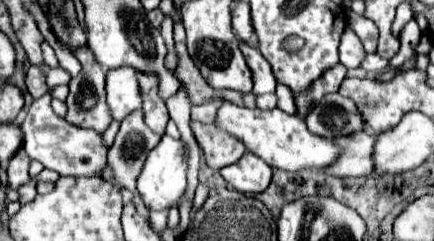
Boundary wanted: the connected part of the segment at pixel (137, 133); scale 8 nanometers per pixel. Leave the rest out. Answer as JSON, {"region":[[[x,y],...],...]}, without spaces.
{"region":[[[135,110],[121,122],[117,138],[109,150],[109,168],[113,170],[115,180],[135,194],[133,202],[139,208],[139,214],[145,218],[149,218],[149,212],[147,208],[143,208],[135,192],[135,180],[145,164],[147,154],[159,144],[159,140],[161,136],[147,128],[143,110]]]}

